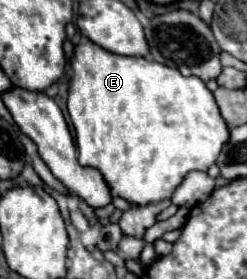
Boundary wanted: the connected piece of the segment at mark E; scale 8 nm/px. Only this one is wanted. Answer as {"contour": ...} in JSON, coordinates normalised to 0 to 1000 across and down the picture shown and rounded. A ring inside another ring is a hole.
{"contour":[[[332,147],[300,176],[275,405],[308,470],[324,591],[397,606],[445,692],[534,735],[599,735],[688,713],[769,613],[842,613],[931,498],[931,462],[883,391],[883,369],[810,276],[745,276],[713,254],[713,240],[583,204],[470,197],[421,183],[372,147]]]}

